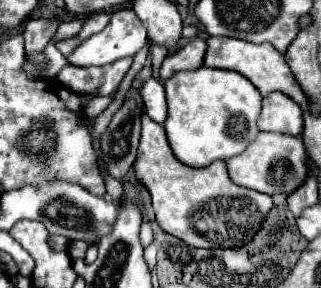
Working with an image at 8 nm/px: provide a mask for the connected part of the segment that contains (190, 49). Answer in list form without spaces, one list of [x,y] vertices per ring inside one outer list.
[[[192,38],[176,54],[166,56],[166,60],[164,60],[162,68],[160,68],[162,80],[166,80],[172,74],[182,72],[182,70],[196,70],[196,68],[200,68],[202,62],[204,62],[204,54],[206,54],[206,40],[204,38]]]

